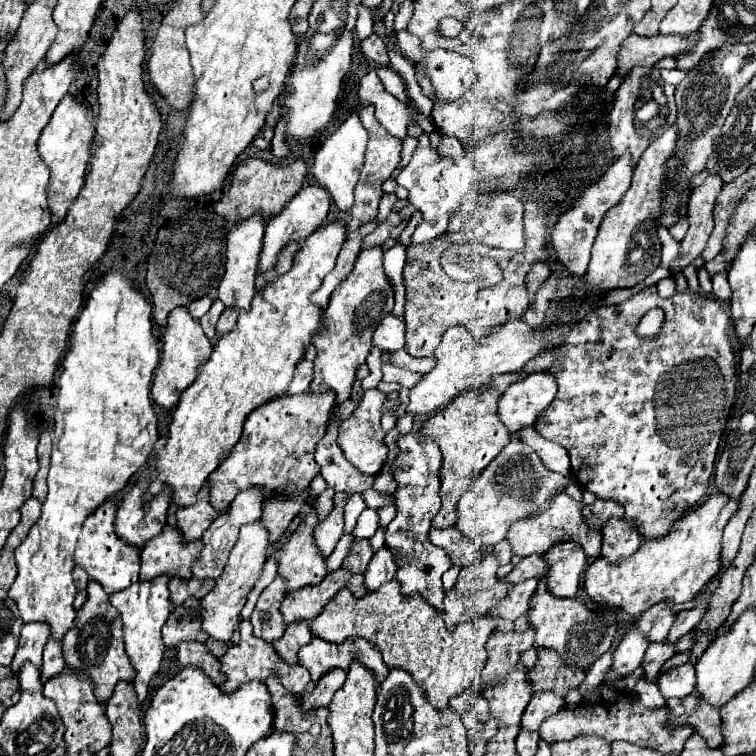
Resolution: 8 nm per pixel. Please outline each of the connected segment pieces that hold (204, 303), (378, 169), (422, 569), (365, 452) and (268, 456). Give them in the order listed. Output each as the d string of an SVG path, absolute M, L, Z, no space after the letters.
M201 297L201 299L193 301L187 309L189 309L189 315L193 319L199 319L199 317L203 317L209 311L209 305L211 305L211 299L209 297Z
M365 105L359 111L359 119L369 133L369 141L367 141L367 151L365 151L365 165L363 165L363 171L361 171L361 177L359 177L359 183L357 183L357 189L355 189L355 203L349 211L349 215L363 225L363 223L373 221L377 217L377 205L379 205L379 199L383 195L381 185L397 169L397 163L401 159L401 141L397 137L389 135L387 129L383 129L383 125L375 119L371 105Z
M411 431L397 441L399 455L393 463L393 475L399 483L395 491L395 507L397 515L387 525L385 531L385 547L391 549L393 559L397 563L395 581L401 585L401 593L411 595L419 593L431 607L443 613L443 585L441 575L451 567L449 557L441 553L435 545L429 545L429 529L431 519L437 515L437 509L441 507L439 501L439 465L441 465L441 451L439 445L425 435L419 435L417 431Z
M379 389L365 391L357 409L339 427L337 443L339 443L345 459L365 475L377 475L387 459L387 445L383 441L385 435L381 431L381 407L383 407L383 403L385 403L385 393L381 393Z
M303 393L297 397L281 397L281 401L269 401L269 405L261 405L255 409L247 421L241 435L241 441L235 445L229 459L209 475L209 501L211 505L225 513L237 493L259 487L263 497L269 499L273 495L297 495L307 489L313 477L319 473L317 463L313 459L315 445L327 431L327 423L331 417L331 409L335 405L335 393Z

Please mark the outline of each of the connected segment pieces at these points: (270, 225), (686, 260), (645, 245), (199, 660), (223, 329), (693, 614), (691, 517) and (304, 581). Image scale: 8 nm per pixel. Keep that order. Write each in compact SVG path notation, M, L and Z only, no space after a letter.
M305 185L285 207L285 211L281 211L279 215L271 217L267 221L267 227L265 227L265 237L263 237L263 249L261 249L261 255L259 255L259 267L257 267L257 273L265 273L269 269L275 267L275 261L277 261L277 255L281 253L281 249L285 245L289 245L291 241L301 241L305 237L309 237L311 233L315 233L327 213L329 213L329 195L325 193L325 189L317 187L317 185Z
M709 175L703 185L693 189L693 197L689 199L689 207L687 207L689 231L681 241L679 257L669 267L671 277L675 277L677 273L683 273L683 269L703 253L709 233L713 231L713 207L721 187L723 187L721 177Z
M669 127L657 141L653 141L647 151L643 153L629 191L623 199L607 213L597 241L593 245L591 263L585 275L585 285L595 293L605 293L611 289L631 289L645 281L657 265L661 263L661 241L655 233L659 225L659 209L661 209L661 195L657 189L661 187L661 177L665 177L665 161L671 157L677 141L675 127Z
M181 643L177 647L177 659L183 667L197 667L201 669L217 687L221 687L221 663L213 657L203 643Z
M225 309L225 311L221 313L221 317L219 317L219 321L217 321L217 333L215 333L215 337L211 339L211 343L215 345L217 339L221 339L221 333L223 333L223 335L229 333L229 331L233 329L235 321L237 321L237 311L235 311L235 309Z
M701 595L701 607L677 615L677 621L675 621L673 627L669 629L669 637L667 637L669 643L675 645L683 635L687 635L687 633L693 631L693 627L697 625L697 621L701 621L701 617L703 617L703 613L705 613L705 609L707 609L707 601L709 601L709 597L703 597L703 595Z
M713 495L705 505L689 511L683 521L677 521L673 531L663 539L643 541L641 549L633 557L621 561L621 565L611 567L603 557L599 557L587 567L583 579L589 599L603 609L621 609L631 617L639 617L661 601L693 601L721 569L721 537L727 521L737 511L737 505L739 501L731 497Z
M311 513L275 555L279 565L277 573L287 581L287 593L307 585L317 585L325 579L325 557L319 553L311 537L317 523L319 519Z

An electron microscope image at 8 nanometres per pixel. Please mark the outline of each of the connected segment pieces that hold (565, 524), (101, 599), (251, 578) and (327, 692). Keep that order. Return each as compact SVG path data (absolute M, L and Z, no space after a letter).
M559 493L557 497L553 497L549 509L541 513L541 517L531 517L529 521L517 521L517 525L511 525L507 541L513 549L513 555L519 557L543 555L561 541L571 541L575 545L581 545L589 559L597 559L601 555L601 533L599 531L593 533L593 529L589 529L589 525L581 521L581 505L575 503L567 493Z
M95 581L87 585L87 601L77 611L75 629L63 637L63 659L67 669L79 671L93 681L97 703L105 703L119 681L133 681L133 667L125 657L121 641L121 615L109 605L109 595Z
M255 521L253 525L245 525L239 533L239 539L235 543L235 547L231 549L225 569L219 577L219 581L215 583L215 587L201 599L201 629L215 641L223 641L229 643L229 639L233 637L233 631L237 627L237 617L247 601L247 593L251 591L251 587L255 585L255 581L261 575L263 563L265 563L265 551L271 543L267 541L267 533L261 527L259 521Z
M335 669L333 673L325 673L325 677L321 677L321 681L315 685L315 689L311 693L305 693L303 707L305 709L327 707L335 695L335 691L345 683L345 677L347 677L347 673L341 673L339 669Z

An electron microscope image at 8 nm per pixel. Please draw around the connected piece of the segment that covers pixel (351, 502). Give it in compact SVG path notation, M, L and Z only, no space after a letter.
M351 495L351 497L347 499L345 513L343 513L343 517L345 517L343 535L345 535L345 533L349 533L349 531L355 527L355 523L357 523L357 517L361 515L361 511L363 511L363 509L365 509L365 501L361 499L361 495Z

